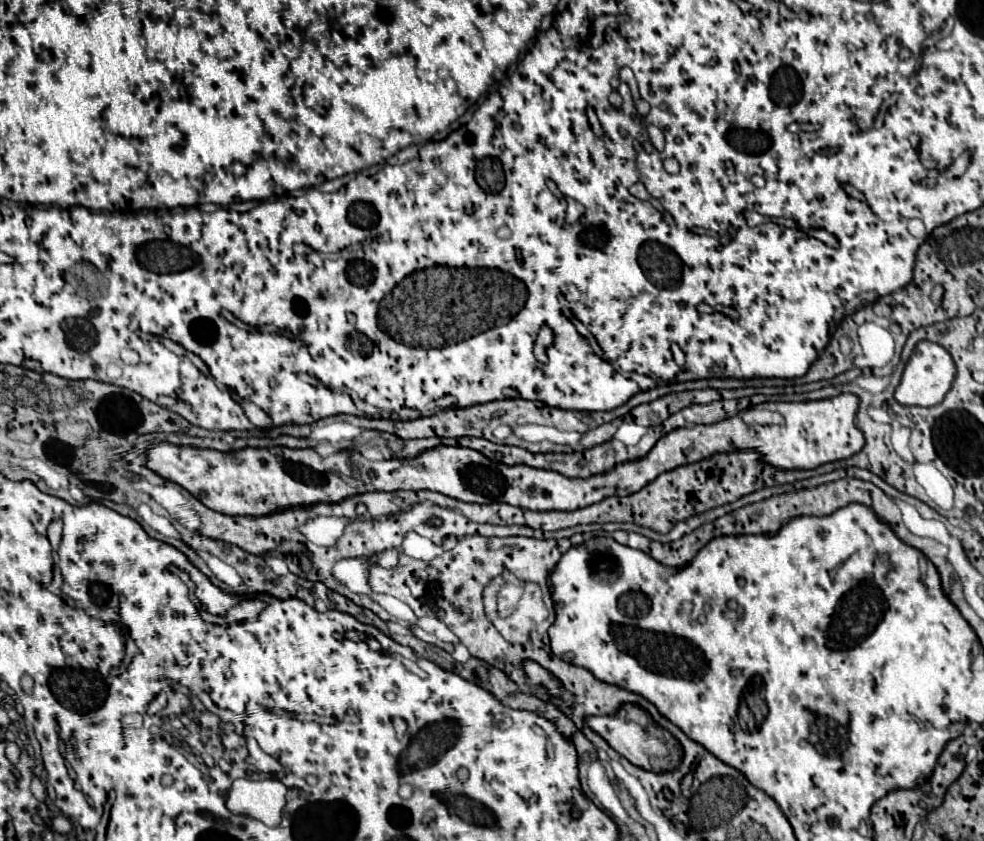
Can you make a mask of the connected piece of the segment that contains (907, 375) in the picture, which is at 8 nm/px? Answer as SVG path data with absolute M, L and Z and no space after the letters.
M920 341L914 347L914 351L912 351L904 371L902 371L900 385L894 391L894 399L904 407L932 407L932 405L938 405L944 399L944 395L948 393L948 389L952 387L954 373L956 373L954 361L944 347L940 347L936 343L930 343L930 341Z

